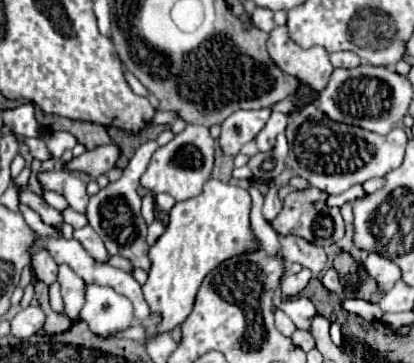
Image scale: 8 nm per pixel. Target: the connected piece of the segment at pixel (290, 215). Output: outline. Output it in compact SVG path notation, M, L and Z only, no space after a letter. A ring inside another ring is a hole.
M310 187L302 193L292 191L286 197L284 207L276 215L274 223L270 223L270 227L280 235L298 235L298 237L302 237L314 245L320 245L320 247L328 247L328 245L336 243L338 239L344 237L344 219L340 215L340 209L326 207L326 197L328 195L316 187Z

